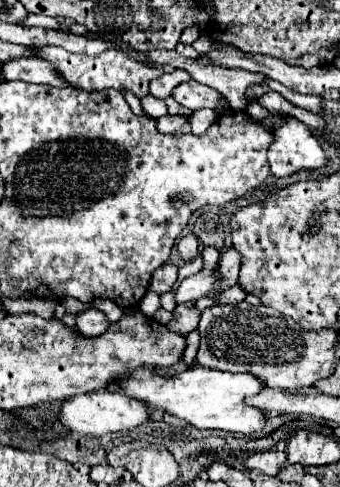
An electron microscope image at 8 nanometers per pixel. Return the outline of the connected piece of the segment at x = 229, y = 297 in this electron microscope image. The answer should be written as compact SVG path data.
M235 284L235 286L231 286L229 290L225 290L225 292L221 292L219 296L217 296L217 302L221 302L221 304L237 304L237 302L241 302L241 300L245 300L245 290L239 286L239 284Z

